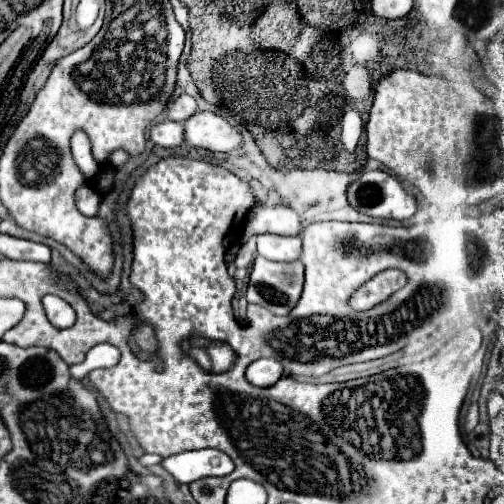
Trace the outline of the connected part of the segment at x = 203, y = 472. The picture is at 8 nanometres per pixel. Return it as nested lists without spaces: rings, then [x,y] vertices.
[[[190,450],[164,458],[162,466],[180,484],[190,484],[204,476],[226,476],[234,462],[222,450]]]

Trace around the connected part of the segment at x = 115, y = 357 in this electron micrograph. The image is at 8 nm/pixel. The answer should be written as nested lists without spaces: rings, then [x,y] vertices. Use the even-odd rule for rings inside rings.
[[[96,344],[88,354],[86,354],[86,360],[82,362],[82,368],[84,374],[90,372],[90,370],[96,370],[96,368],[110,368],[114,366],[116,362],[120,360],[120,350],[112,344]]]

